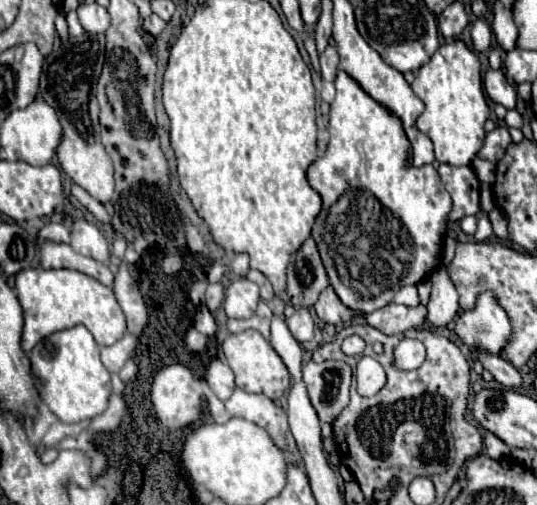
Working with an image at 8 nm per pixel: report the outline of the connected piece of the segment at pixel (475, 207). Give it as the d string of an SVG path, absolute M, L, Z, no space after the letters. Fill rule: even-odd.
M439 165L441 181L445 189L453 197L453 207L447 215L447 223L457 223L465 215L477 215L479 209L479 179L471 165L455 167L455 165Z

